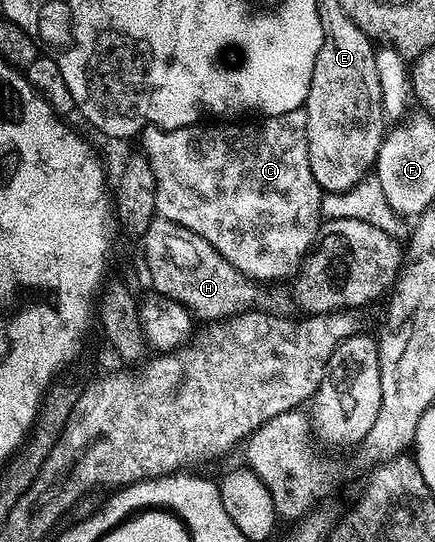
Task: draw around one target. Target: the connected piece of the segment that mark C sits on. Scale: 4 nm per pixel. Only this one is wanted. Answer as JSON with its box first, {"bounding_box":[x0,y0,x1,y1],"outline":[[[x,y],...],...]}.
{"bounding_box":[142,107,322,281],"outline":[[[303,107],[294,109],[290,113],[282,113],[281,115],[269,115],[265,121],[256,121],[260,123],[248,123],[243,127],[243,122],[240,121],[228,121],[225,127],[204,127],[205,125],[193,125],[191,127],[179,127],[178,129],[170,129],[169,131],[163,131],[161,127],[145,127],[142,132],[142,150],[147,155],[150,165],[154,169],[154,181],[156,182],[156,213],[159,218],[170,221],[171,223],[177,223],[182,225],[186,229],[190,229],[190,233],[198,233],[198,237],[202,237],[202,241],[210,241],[210,245],[214,245],[214,249],[218,249],[218,253],[222,253],[222,257],[226,257],[226,261],[230,261],[230,265],[234,265],[242,273],[249,275],[251,279],[257,281],[288,281],[293,278],[301,270],[302,264],[309,251],[312,250],[317,235],[320,233],[322,226],[322,216],[320,213],[320,201],[322,198],[322,192],[318,181],[314,181],[314,173],[310,169],[310,153],[308,152],[308,138],[306,137],[306,113]]]}

